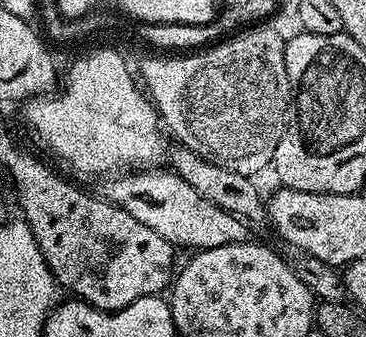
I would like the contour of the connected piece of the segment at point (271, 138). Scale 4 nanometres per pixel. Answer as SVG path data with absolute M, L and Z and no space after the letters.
M262 22L250 26L245 31L245 52L243 52L243 30L220 42L214 42L200 50L188 54L153 54L141 64L140 79L145 79L144 87L151 97L164 127L173 131L177 142L190 148L195 154L214 160L227 170L252 177L273 163L273 155L291 123L291 113L295 108L295 89L289 81L287 62L285 61L285 42L270 27Z

